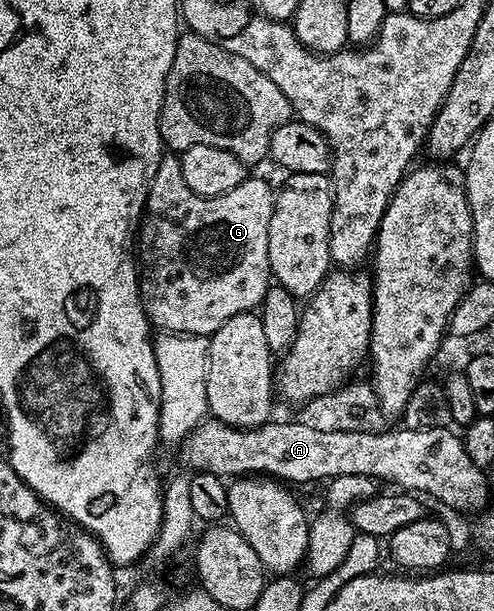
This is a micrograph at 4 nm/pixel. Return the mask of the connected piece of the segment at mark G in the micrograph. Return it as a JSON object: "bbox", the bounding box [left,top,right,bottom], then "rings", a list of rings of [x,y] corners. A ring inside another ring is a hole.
{"bbox":[139,155,274,337],"rings":[[[177,155],[162,156],[159,163],[159,171],[155,171],[155,179],[149,185],[149,197],[145,201],[145,211],[141,214],[141,228],[139,230],[139,276],[141,279],[141,302],[145,308],[145,314],[149,316],[150,326],[166,333],[190,333],[196,337],[213,336],[231,315],[239,315],[256,310],[261,300],[267,295],[271,284],[269,271],[269,256],[267,255],[267,227],[271,227],[271,211],[273,210],[274,186],[269,186],[261,177],[246,176],[239,187],[227,191],[218,197],[200,197],[183,183],[183,171],[181,159]]]}

